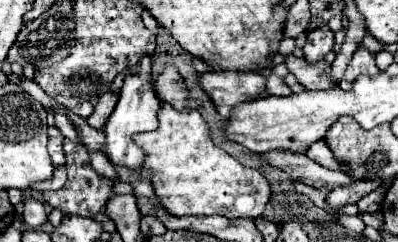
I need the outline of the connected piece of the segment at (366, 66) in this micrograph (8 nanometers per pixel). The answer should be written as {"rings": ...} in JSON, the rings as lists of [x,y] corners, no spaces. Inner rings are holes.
{"rings":[[[358,48],[354,52],[354,56],[352,56],[352,60],[350,60],[350,64],[348,64],[346,72],[344,72],[344,78],[340,80],[340,88],[350,90],[352,82],[362,74],[366,74],[366,76],[380,74],[380,70],[378,70],[378,66],[374,62],[374,54],[368,52],[366,48]]]}

